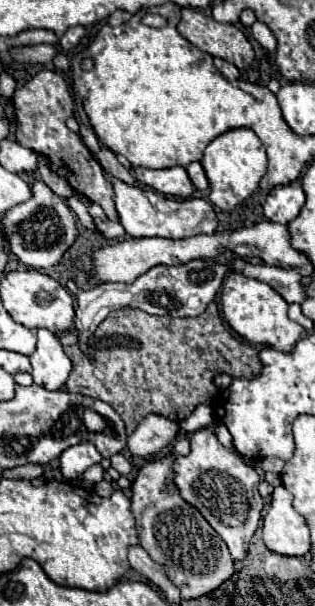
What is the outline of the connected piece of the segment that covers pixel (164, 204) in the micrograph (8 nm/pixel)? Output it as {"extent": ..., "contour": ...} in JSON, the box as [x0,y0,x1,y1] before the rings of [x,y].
{"extent":[106,174,218,240],"contour":[[[106,174],[106,178],[114,186],[114,202],[120,214],[120,224],[124,226],[126,234],[132,238],[172,238],[182,240],[196,234],[214,234],[218,228],[218,218],[214,208],[202,198],[190,200],[175,200],[156,194],[154,190],[140,188],[140,186],[126,186],[124,182]]]}

